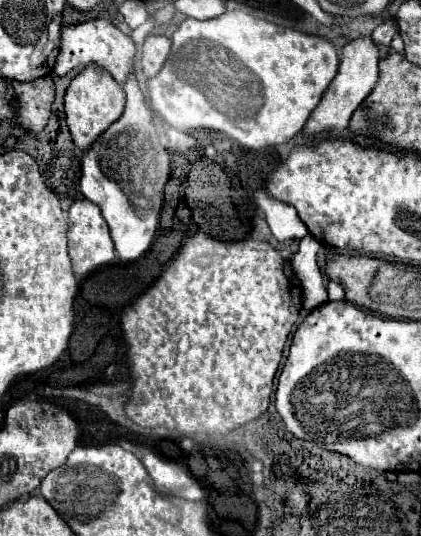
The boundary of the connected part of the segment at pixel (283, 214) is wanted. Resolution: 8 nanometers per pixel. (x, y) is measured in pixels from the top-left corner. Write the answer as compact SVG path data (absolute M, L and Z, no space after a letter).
M260 188L256 190L256 204L258 208L266 214L268 226L272 234L282 242L282 240L302 240L308 234L308 228L300 220L298 212L294 206L276 200L268 190Z

